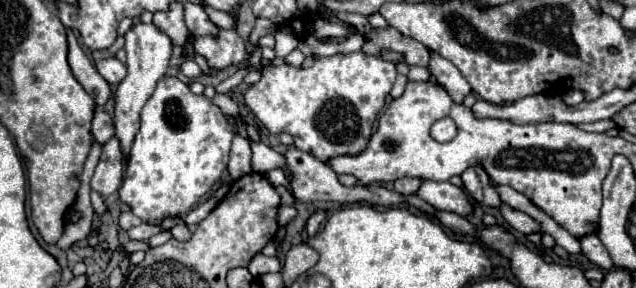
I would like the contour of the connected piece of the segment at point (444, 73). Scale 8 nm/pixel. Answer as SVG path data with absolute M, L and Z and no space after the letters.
M431 52L431 64L429 64L429 72L433 76L437 76L439 84L449 92L449 96L453 98L455 104L463 104L465 96L471 94L471 86L469 82L461 76L461 72L445 58L441 58L437 52Z

